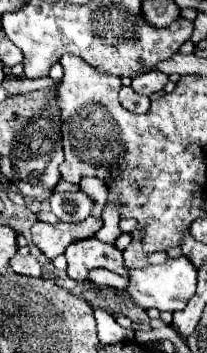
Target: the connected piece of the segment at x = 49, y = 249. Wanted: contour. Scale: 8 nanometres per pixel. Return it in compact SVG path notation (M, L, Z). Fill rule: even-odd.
M89 216L81 222L69 224L69 222L57 222L57 224L47 224L47 222L37 222L31 232L33 232L33 242L35 246L47 256L55 258L65 252L65 248L77 240L85 240L85 236L93 236L101 228L101 220Z

